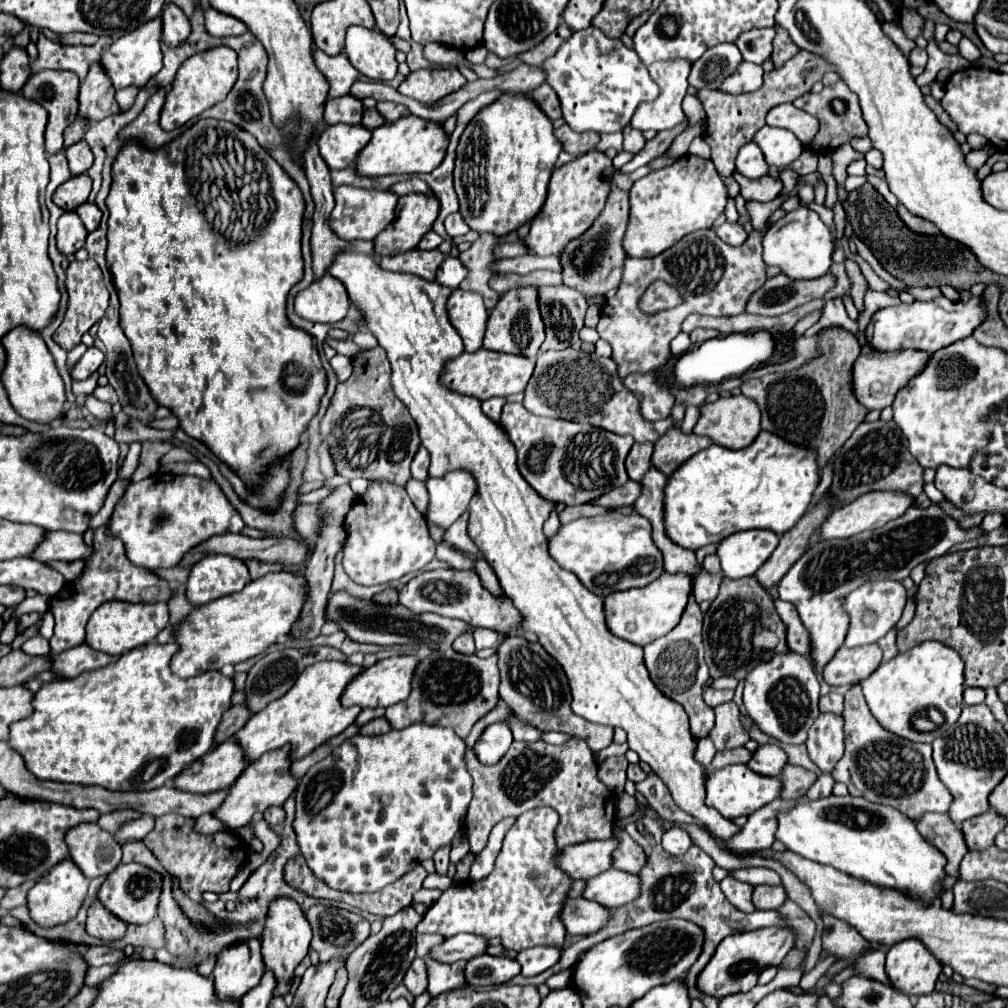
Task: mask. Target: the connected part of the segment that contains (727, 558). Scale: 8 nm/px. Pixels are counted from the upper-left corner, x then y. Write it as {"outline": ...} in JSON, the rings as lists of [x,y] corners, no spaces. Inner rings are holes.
{"outline":[[[767,529],[737,531],[717,545],[721,569],[729,579],[751,577],[779,545],[779,535]]]}

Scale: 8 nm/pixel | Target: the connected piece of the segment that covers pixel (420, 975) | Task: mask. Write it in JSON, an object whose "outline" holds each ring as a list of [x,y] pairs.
{"outline":[[[415,959],[413,965],[409,967],[407,975],[405,975],[405,987],[409,989],[411,995],[421,995],[425,989],[427,989],[427,967],[425,967],[425,961],[423,959]]]}

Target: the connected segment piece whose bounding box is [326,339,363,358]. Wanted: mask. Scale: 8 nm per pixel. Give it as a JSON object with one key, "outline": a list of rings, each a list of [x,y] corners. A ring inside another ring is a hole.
{"outline":[[[327,339],[326,343],[332,348],[334,348],[337,351],[337,353],[346,355],[349,358],[353,358],[355,355],[357,355],[363,350],[356,344],[354,344],[351,339],[345,341]]]}

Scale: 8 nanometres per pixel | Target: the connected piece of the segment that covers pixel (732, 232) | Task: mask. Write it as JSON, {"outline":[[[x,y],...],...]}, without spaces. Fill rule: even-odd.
{"outline":[[[723,223],[715,233],[717,233],[717,237],[719,237],[721,241],[725,241],[725,243],[731,245],[731,247],[739,247],[739,245],[743,245],[745,239],[747,239],[745,229],[743,229],[741,225],[737,225],[737,223]]]}

